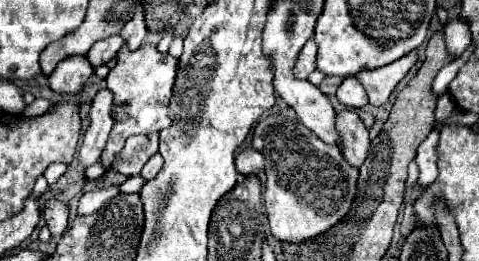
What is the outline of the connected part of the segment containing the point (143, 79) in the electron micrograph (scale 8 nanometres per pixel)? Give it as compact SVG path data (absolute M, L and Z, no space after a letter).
M144 45L138 51L128 51L128 47L122 47L116 55L116 65L106 77L108 89L114 95L114 107L112 107L112 119L114 127L110 131L108 143L102 151L100 163L108 171L114 163L116 155L122 151L122 145L130 135L136 133L152 133L162 131L172 123L168 119L168 101L172 97L172 83L176 77L176 59L172 55L160 55L154 45Z

